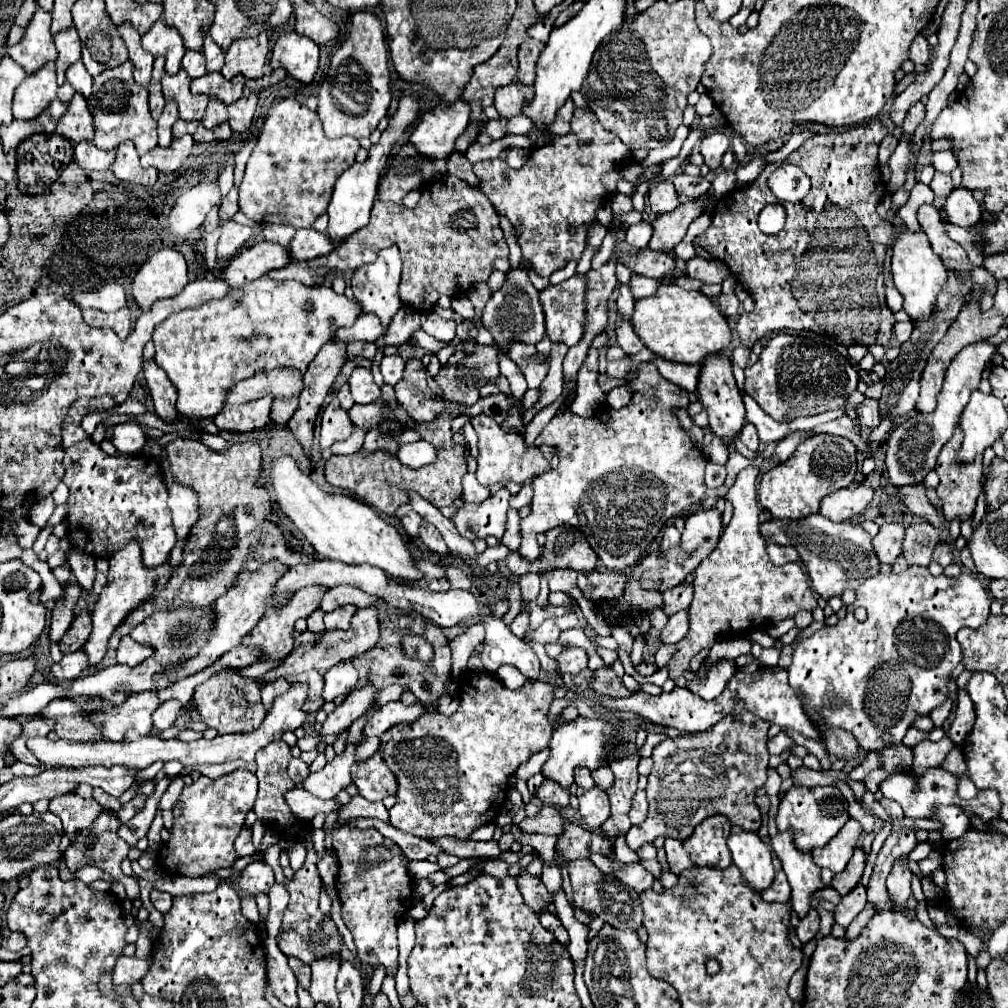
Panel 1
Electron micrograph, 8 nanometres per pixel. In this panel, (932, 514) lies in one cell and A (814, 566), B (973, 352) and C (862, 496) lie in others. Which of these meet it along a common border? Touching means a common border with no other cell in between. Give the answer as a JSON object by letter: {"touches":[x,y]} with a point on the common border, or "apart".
{"A":"apart","B":{"touches":[910,483]},"C":"apart"}

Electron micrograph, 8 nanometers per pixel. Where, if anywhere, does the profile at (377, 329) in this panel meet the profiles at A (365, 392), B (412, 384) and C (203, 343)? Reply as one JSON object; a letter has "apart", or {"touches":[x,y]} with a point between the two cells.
{"A":"apart","B":"apart","C":{"touches":[347,326]}}

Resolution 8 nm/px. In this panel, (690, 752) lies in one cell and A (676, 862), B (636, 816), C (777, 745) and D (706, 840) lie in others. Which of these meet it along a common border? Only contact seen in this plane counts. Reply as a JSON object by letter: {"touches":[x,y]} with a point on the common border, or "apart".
{"A":{"touches":[675,838]},"B":{"touches":[647,809]},"C":{"touches":[767,747]},"D":{"touches":[705,818]}}

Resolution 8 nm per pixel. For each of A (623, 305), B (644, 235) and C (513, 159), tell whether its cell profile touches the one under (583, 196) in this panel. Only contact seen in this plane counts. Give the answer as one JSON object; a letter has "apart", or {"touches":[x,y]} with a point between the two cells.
{"A":"apart","B":"apart","C":{"touches":[517,168]}}

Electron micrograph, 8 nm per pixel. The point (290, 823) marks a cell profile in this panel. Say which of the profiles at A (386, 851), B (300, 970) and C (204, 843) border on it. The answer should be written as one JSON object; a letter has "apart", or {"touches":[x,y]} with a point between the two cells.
{"A":"apart","B":"apart","C":{"touches":[257,791]}}

